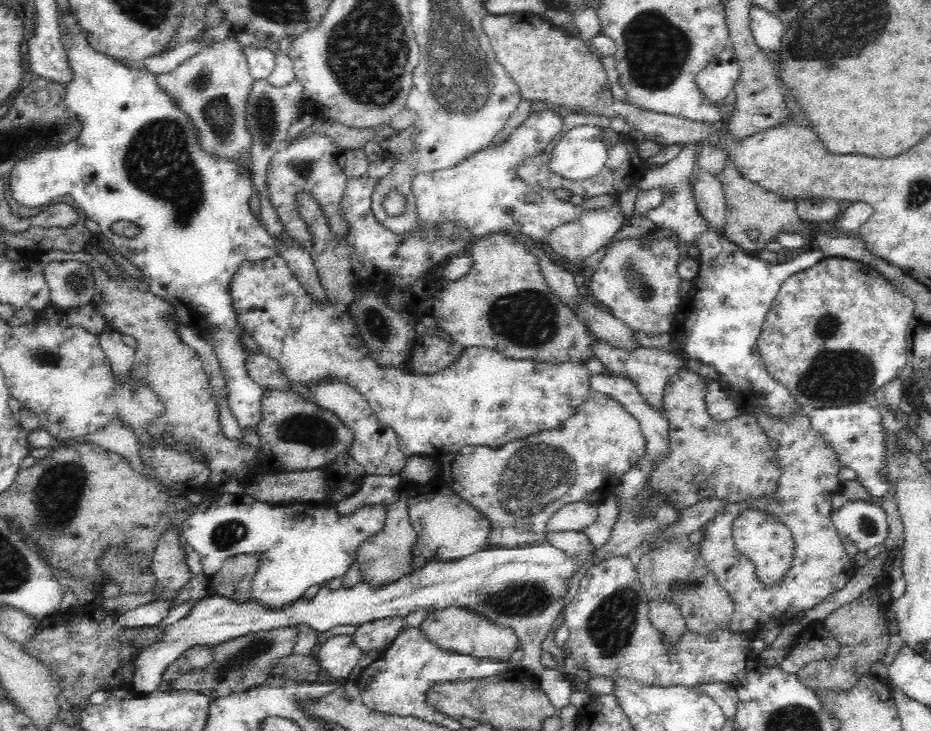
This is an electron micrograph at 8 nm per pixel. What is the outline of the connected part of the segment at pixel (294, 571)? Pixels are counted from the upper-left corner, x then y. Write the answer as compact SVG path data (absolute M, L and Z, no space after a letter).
M221 493L218 498L207 498L198 504L198 510L186 518L181 525L182 535L188 539L192 549L198 553L201 573L209 576L218 573L228 556L254 554L258 558L258 568L251 580L251 600L270 612L294 606L310 586L324 587L334 578L344 578L350 566L357 562L356 554L362 542L376 536L386 522L387 510L384 505L364 504L352 514L338 512L336 504L316 502L262 502L247 501L235 494Z

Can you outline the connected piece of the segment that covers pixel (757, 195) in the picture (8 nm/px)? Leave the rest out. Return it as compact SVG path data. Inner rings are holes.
M726 154L724 168L722 172L719 172L719 181L722 183L725 194L726 226L724 226L724 234L732 243L747 251L749 255L754 256L758 250L767 248L767 245L776 241L781 233L800 232L806 225L797 214L796 203L766 192L759 184L744 177L730 155ZM754 229L760 232L757 240L751 240L747 234L748 230Z

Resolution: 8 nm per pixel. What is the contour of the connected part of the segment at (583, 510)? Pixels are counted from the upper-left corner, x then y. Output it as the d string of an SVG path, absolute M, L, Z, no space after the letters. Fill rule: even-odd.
M576 502L559 508L545 525L545 531L551 532L582 532L590 526L597 515L597 503Z

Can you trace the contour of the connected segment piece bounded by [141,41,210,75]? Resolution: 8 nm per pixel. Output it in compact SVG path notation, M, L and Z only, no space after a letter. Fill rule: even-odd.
M198 41L177 44L154 56L143 58L142 66L146 66L152 74L168 74L172 72L181 62L187 61L193 54L200 52L204 46L210 43L198 43Z

